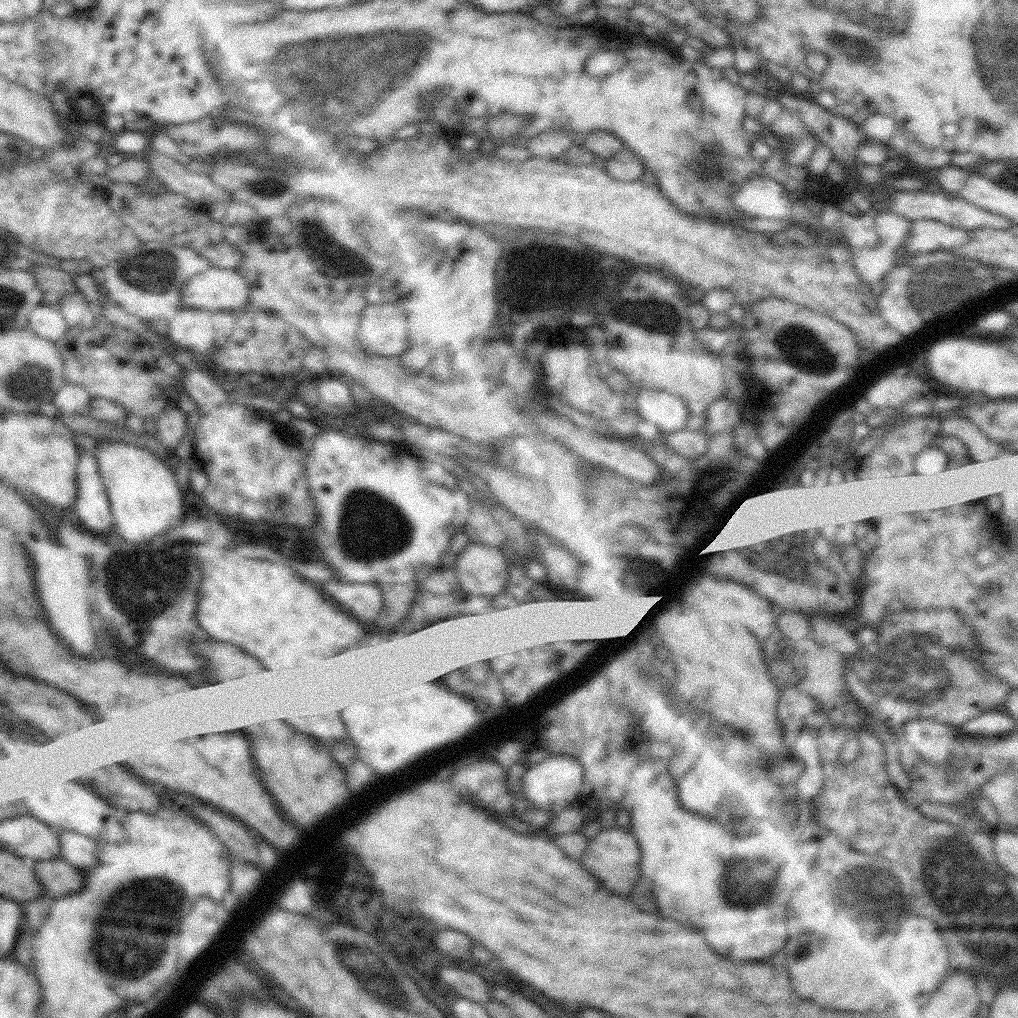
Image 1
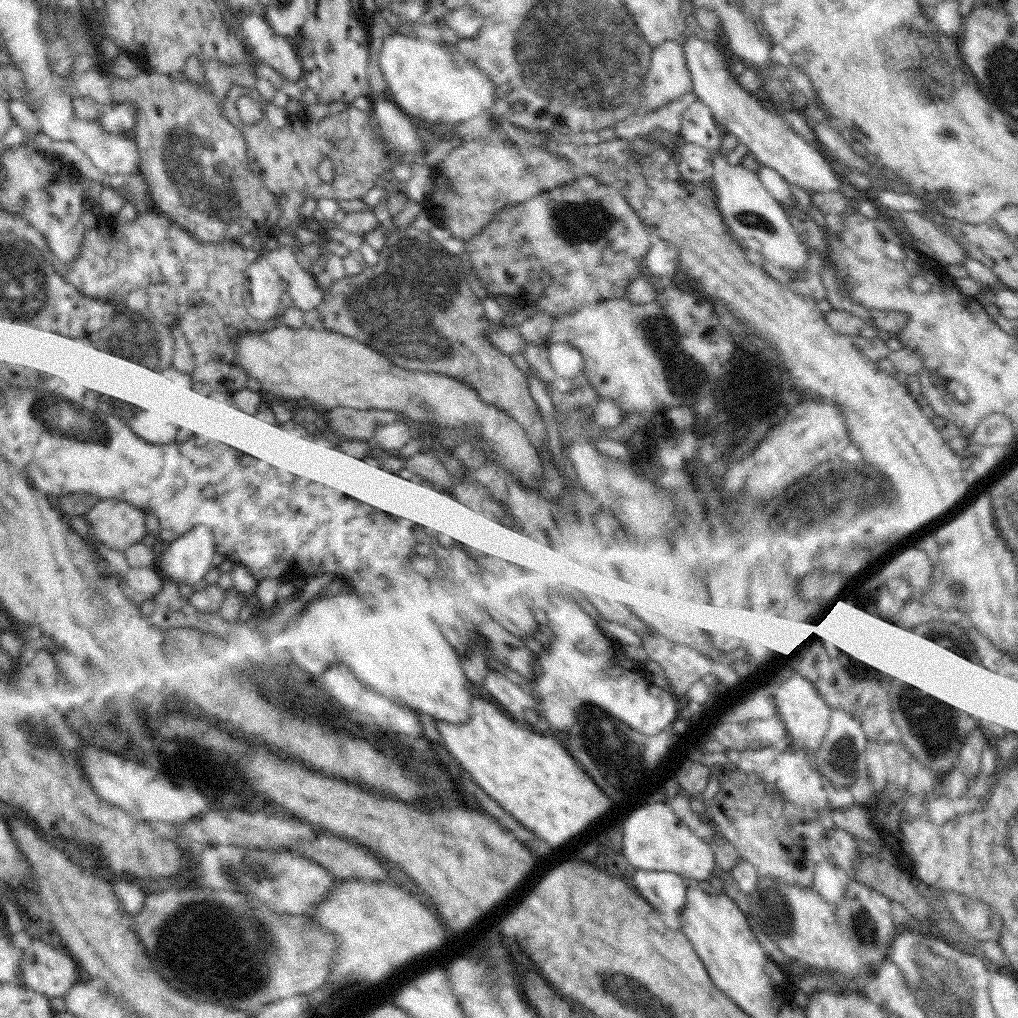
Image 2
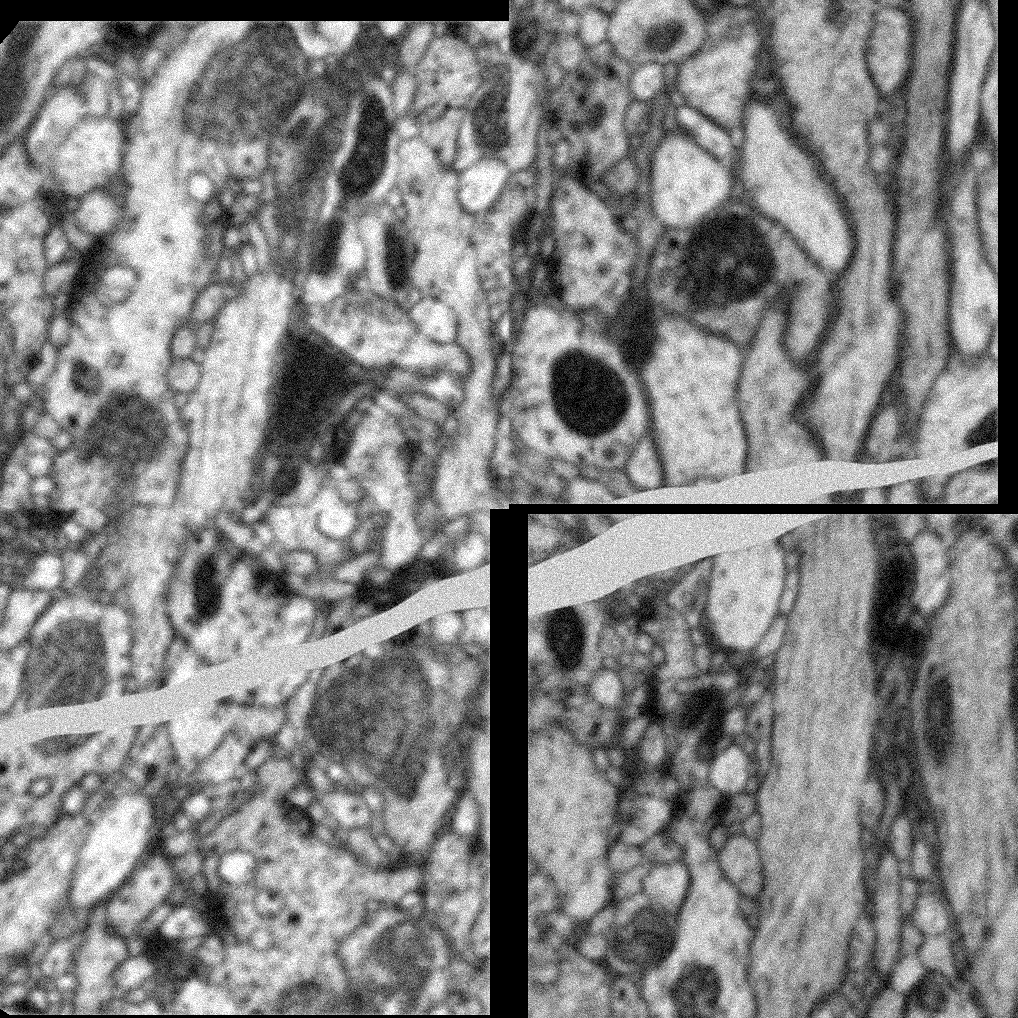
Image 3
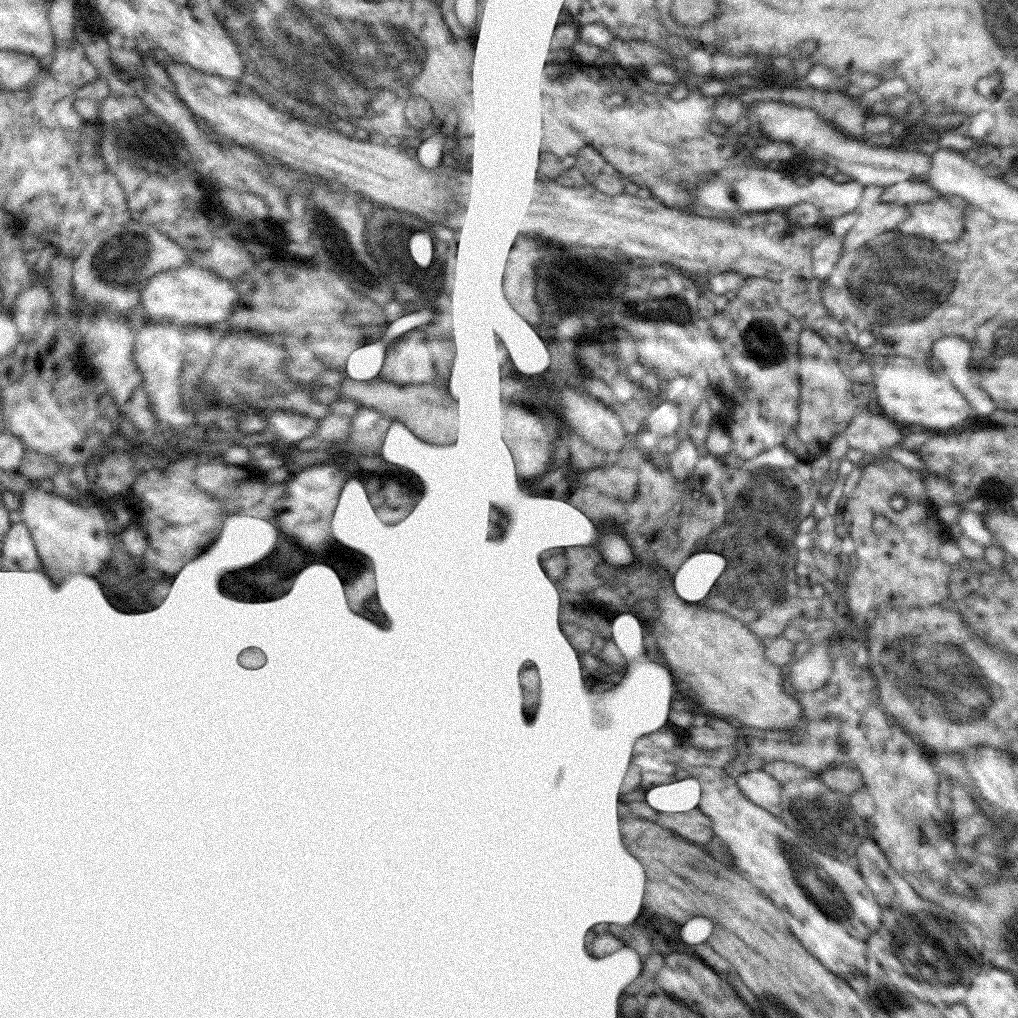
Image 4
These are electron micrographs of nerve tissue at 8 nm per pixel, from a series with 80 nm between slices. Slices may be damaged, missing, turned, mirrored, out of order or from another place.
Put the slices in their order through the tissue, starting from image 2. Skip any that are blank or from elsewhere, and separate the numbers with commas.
2, 4, 1, 3

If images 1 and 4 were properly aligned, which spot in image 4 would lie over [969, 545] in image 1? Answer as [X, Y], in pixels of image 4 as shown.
[933, 546]

